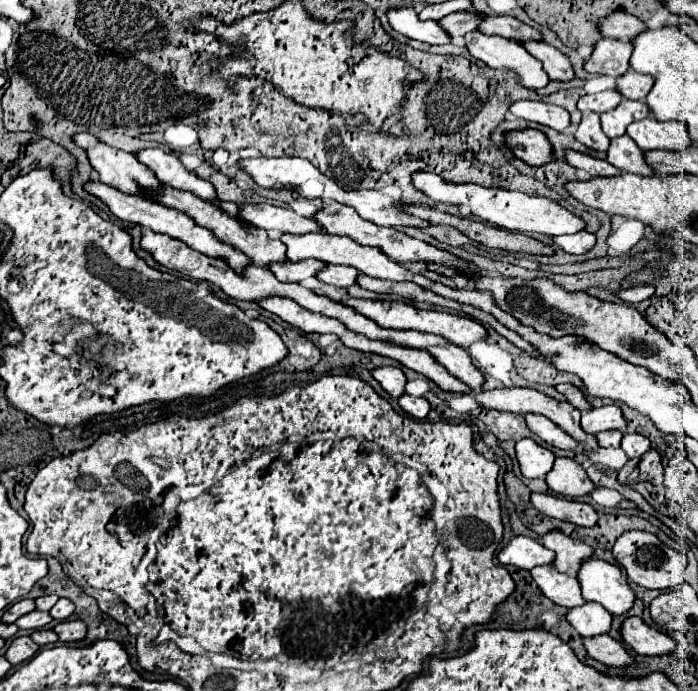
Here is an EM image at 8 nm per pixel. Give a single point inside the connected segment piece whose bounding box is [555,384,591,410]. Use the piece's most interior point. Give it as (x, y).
(572, 393)

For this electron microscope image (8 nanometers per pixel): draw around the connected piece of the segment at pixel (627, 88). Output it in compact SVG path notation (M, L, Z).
M629 70L625 76L617 80L617 90L627 98L627 100L645 100L647 92L653 86L653 78L647 74L639 74Z

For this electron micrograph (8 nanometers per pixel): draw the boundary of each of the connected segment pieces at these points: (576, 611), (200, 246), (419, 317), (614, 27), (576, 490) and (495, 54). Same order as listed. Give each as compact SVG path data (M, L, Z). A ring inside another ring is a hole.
M585 602L581 606L569 608L567 622L581 634L581 636L595 636L605 634L611 626L611 614L601 604Z
M99 180L87 184L85 190L87 190L89 194L101 198L101 200L111 208L111 212L113 212L117 218L127 220L127 222L135 222L135 224L141 224L141 226L153 230L153 232L161 232L161 234L167 234L167 236L171 236L171 238L177 238L177 240L189 244L191 248L195 248L195 250L199 250L199 252L203 252L203 254L207 254L207 256L223 258L223 260L227 260L227 264L231 264L231 268L237 270L237 272L241 272L247 264L251 264L251 260L249 260L245 254L241 254L239 250L235 250L235 248L231 248L231 246L219 242L211 232L207 232L205 228L197 226L189 216L185 216L185 214L179 212L179 210L167 208L167 206L155 202L155 200L145 200L145 198L141 198L141 196L123 194L123 192L111 188L111 186L107 186L107 184L101 184Z
M347 300L345 304L353 306L357 312L361 312L363 316L371 318L373 322L377 322L381 328L393 328L393 330L417 330L417 332L427 332L427 334L437 334L447 338L449 342L457 344L457 346L471 346L473 342L485 340L487 338L487 330L483 328L483 324L465 318L465 316L457 316L451 312L439 312L439 310L419 310L411 304L405 302L375 302L375 300Z
M613 12L611 16L599 20L599 32L607 38L631 42L639 32L645 32L647 26L639 18L627 14L627 12Z
M555 458L551 472L545 476L545 482L553 492L569 498L585 496L595 488L583 466L571 458Z
M467 32L465 44L471 56L485 62L487 66L507 66L515 70L521 78L521 84L529 90L539 90L549 82L549 76L543 70L541 62L535 60L521 44L513 40L501 36L487 36L483 32Z

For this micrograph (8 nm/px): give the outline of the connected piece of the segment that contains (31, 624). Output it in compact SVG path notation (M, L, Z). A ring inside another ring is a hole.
M33 610L33 612L29 612L29 614L23 614L15 624L17 624L19 628L23 628L23 630L39 630L39 628L51 624L51 620L53 620L53 618L49 616L49 612Z

